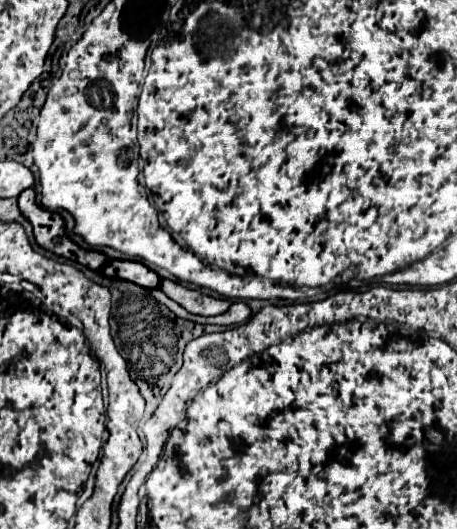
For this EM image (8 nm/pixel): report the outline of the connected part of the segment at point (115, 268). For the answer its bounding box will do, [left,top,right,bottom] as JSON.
[101,261,161,289]

